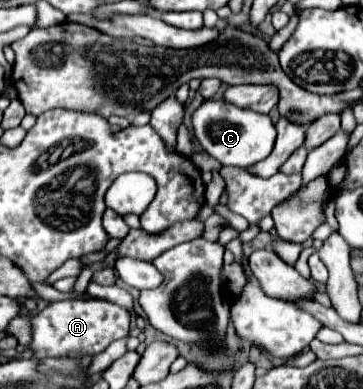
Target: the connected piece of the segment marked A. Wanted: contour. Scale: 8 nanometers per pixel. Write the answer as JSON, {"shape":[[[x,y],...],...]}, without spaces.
{"shape":[[[61,300],[47,304],[37,316],[33,316],[33,342],[31,350],[37,358],[43,356],[95,356],[103,352],[113,340],[129,334],[131,314],[129,310],[105,302],[105,300]]]}

